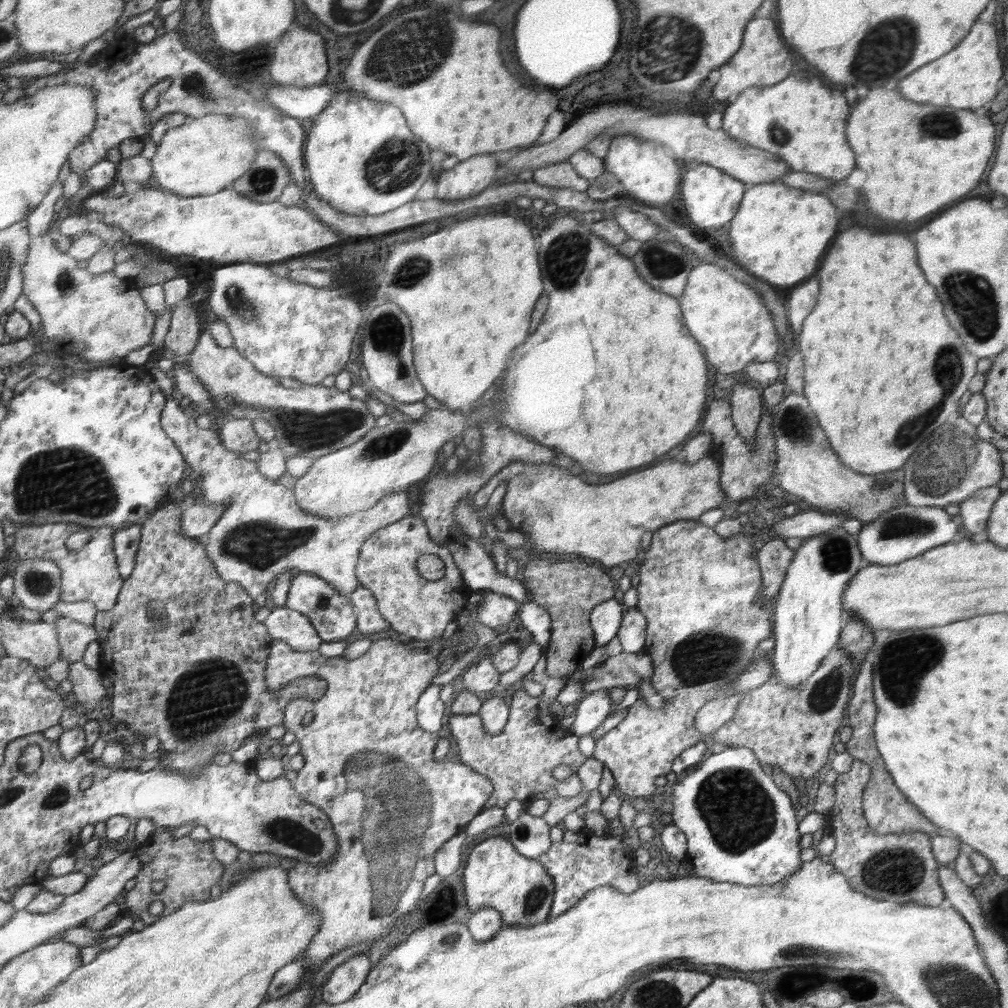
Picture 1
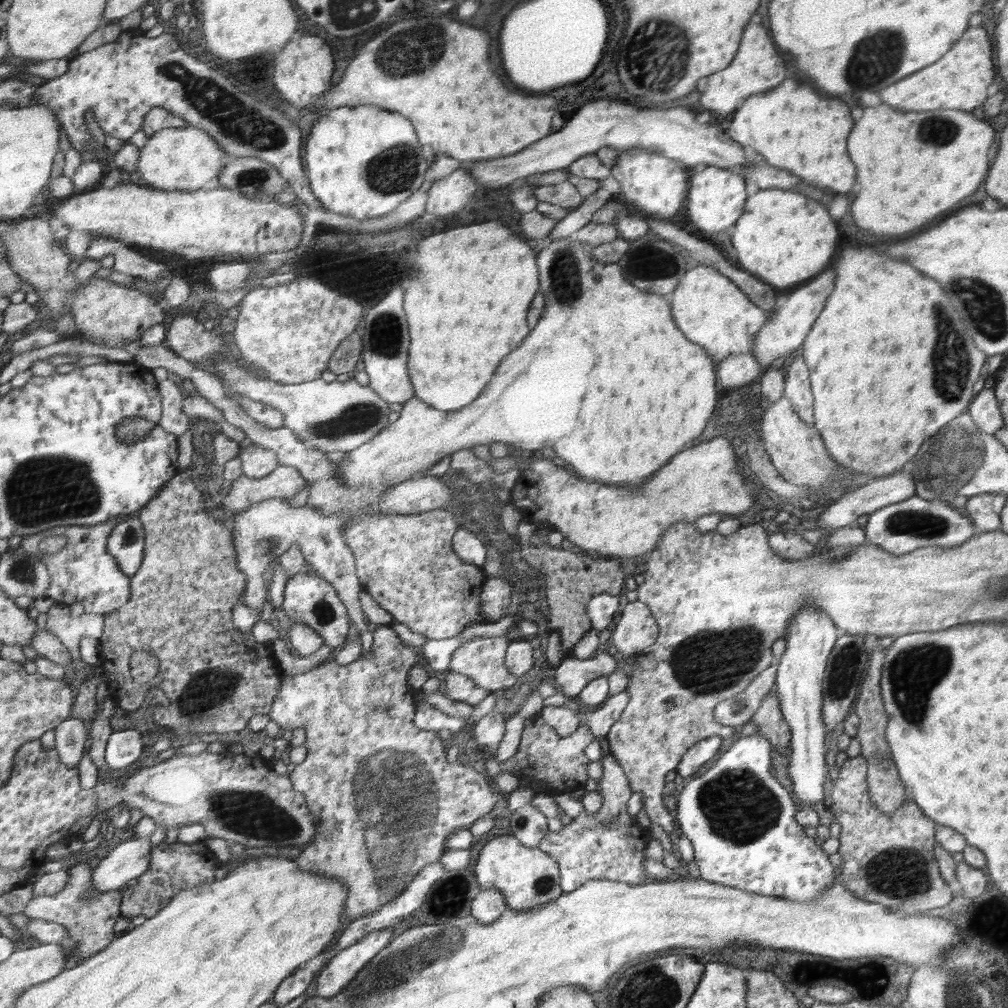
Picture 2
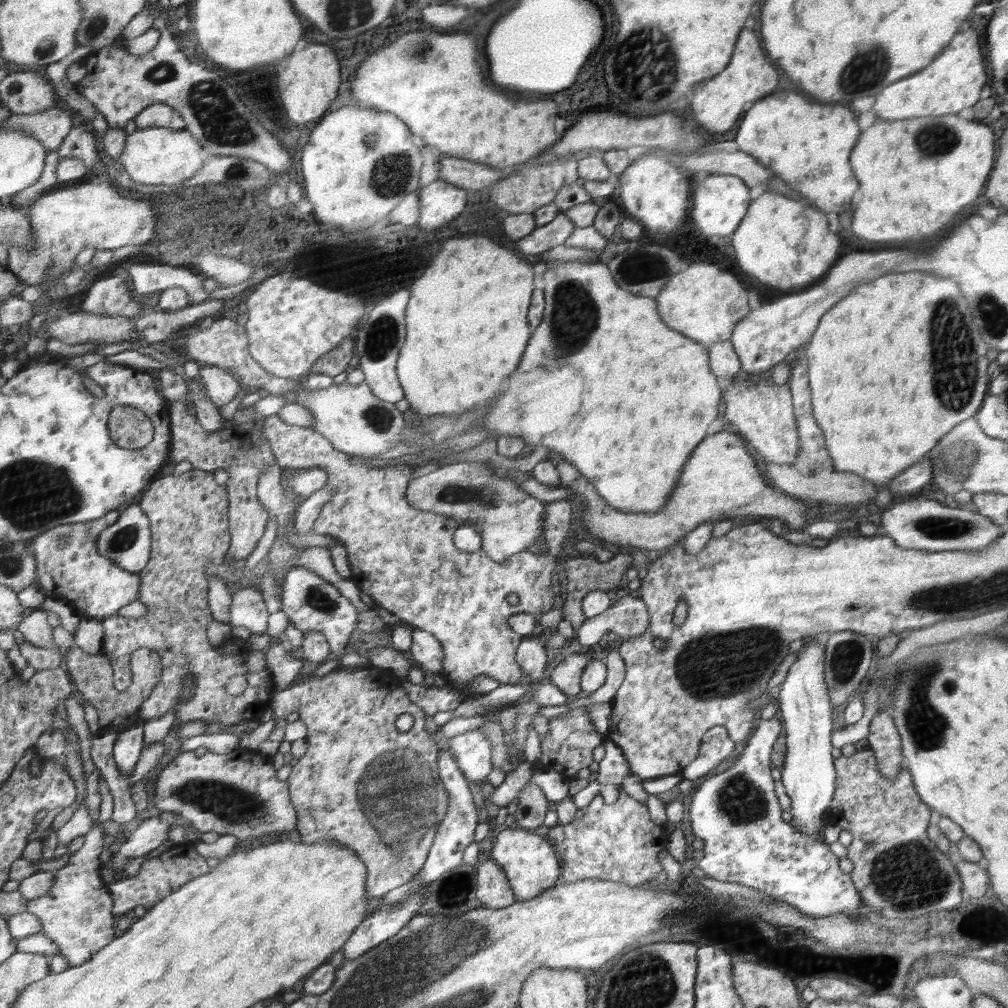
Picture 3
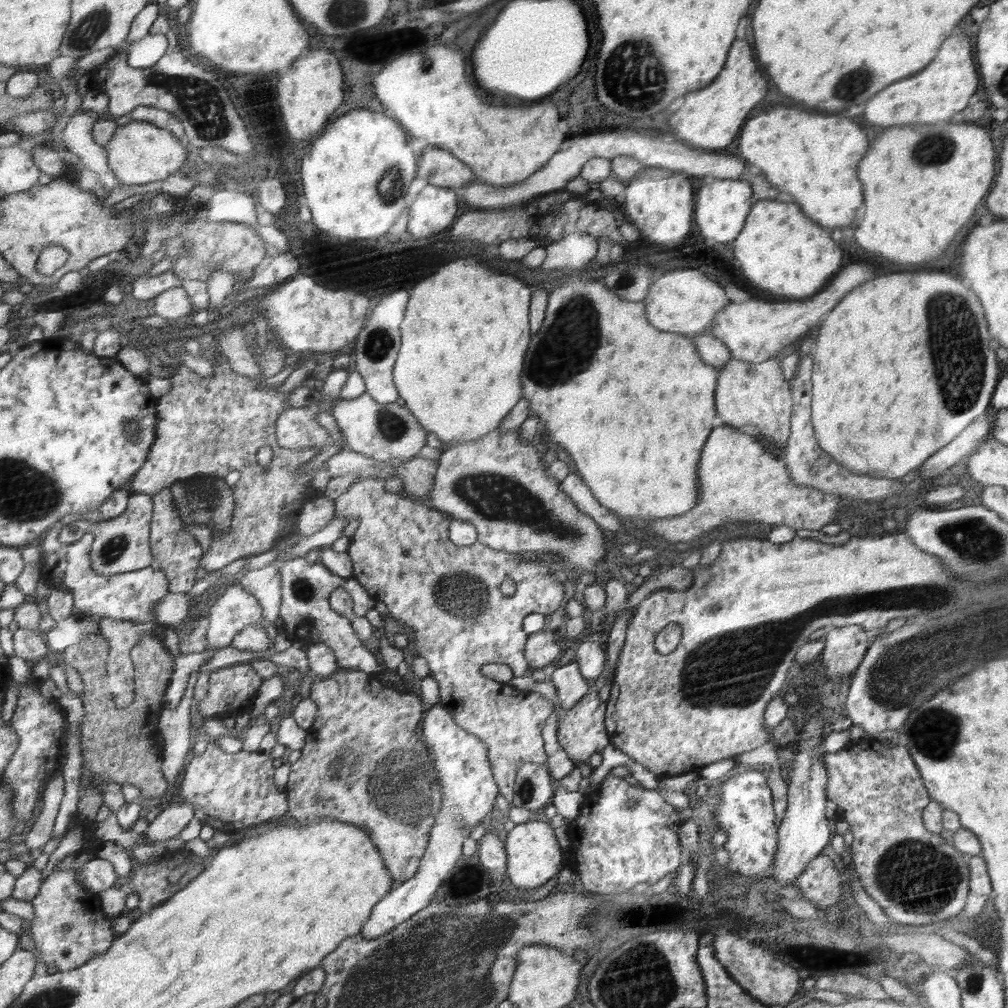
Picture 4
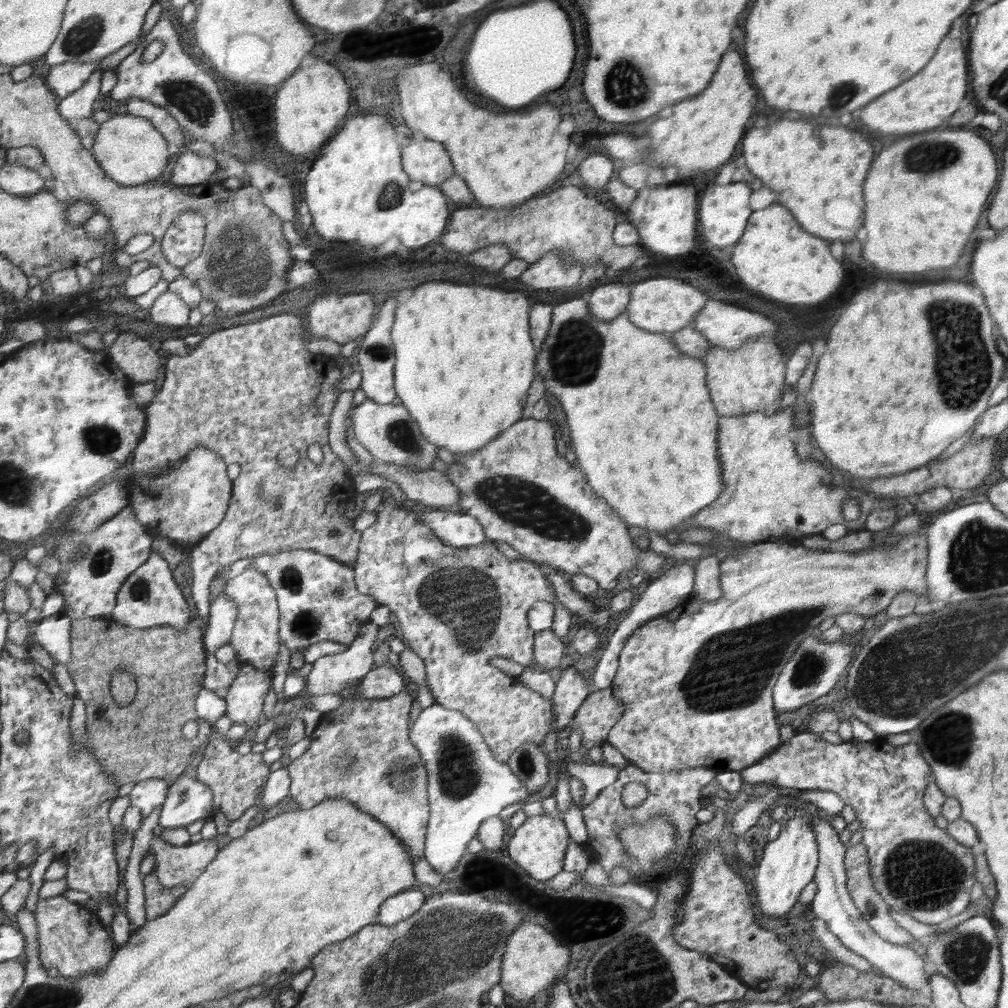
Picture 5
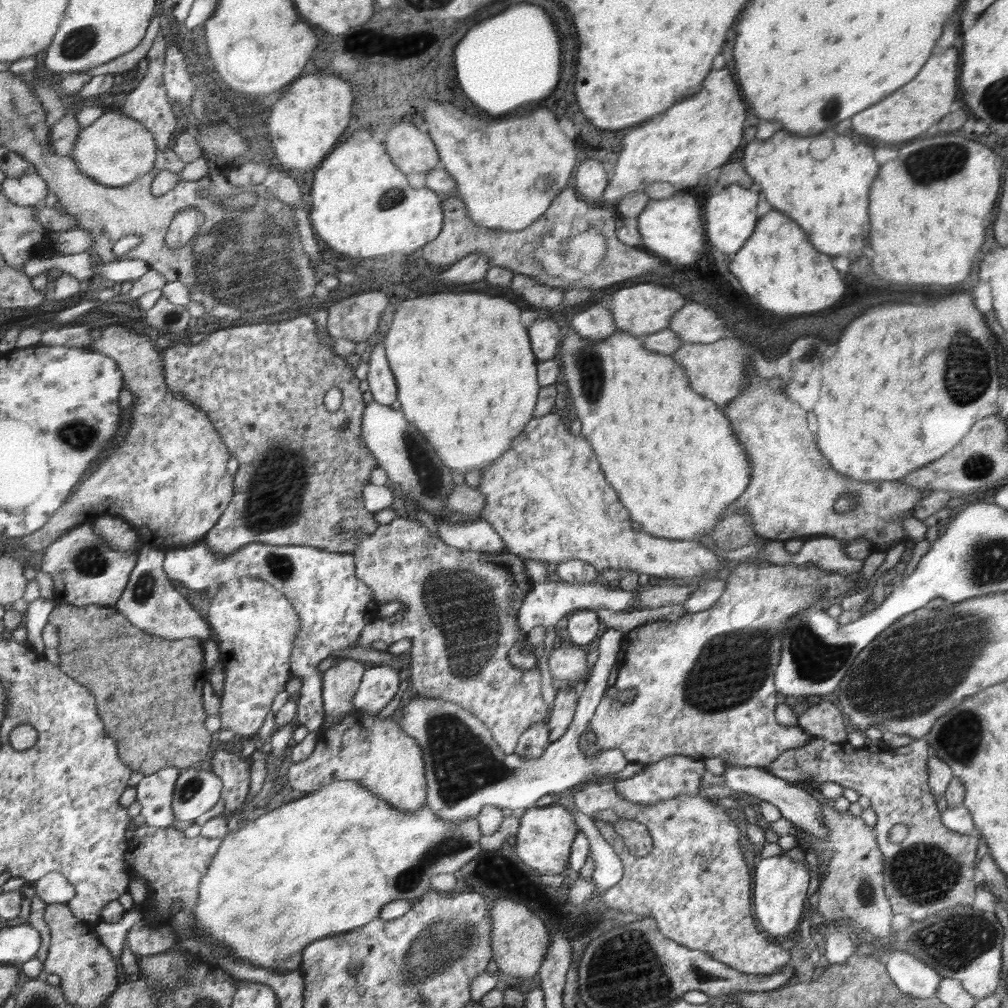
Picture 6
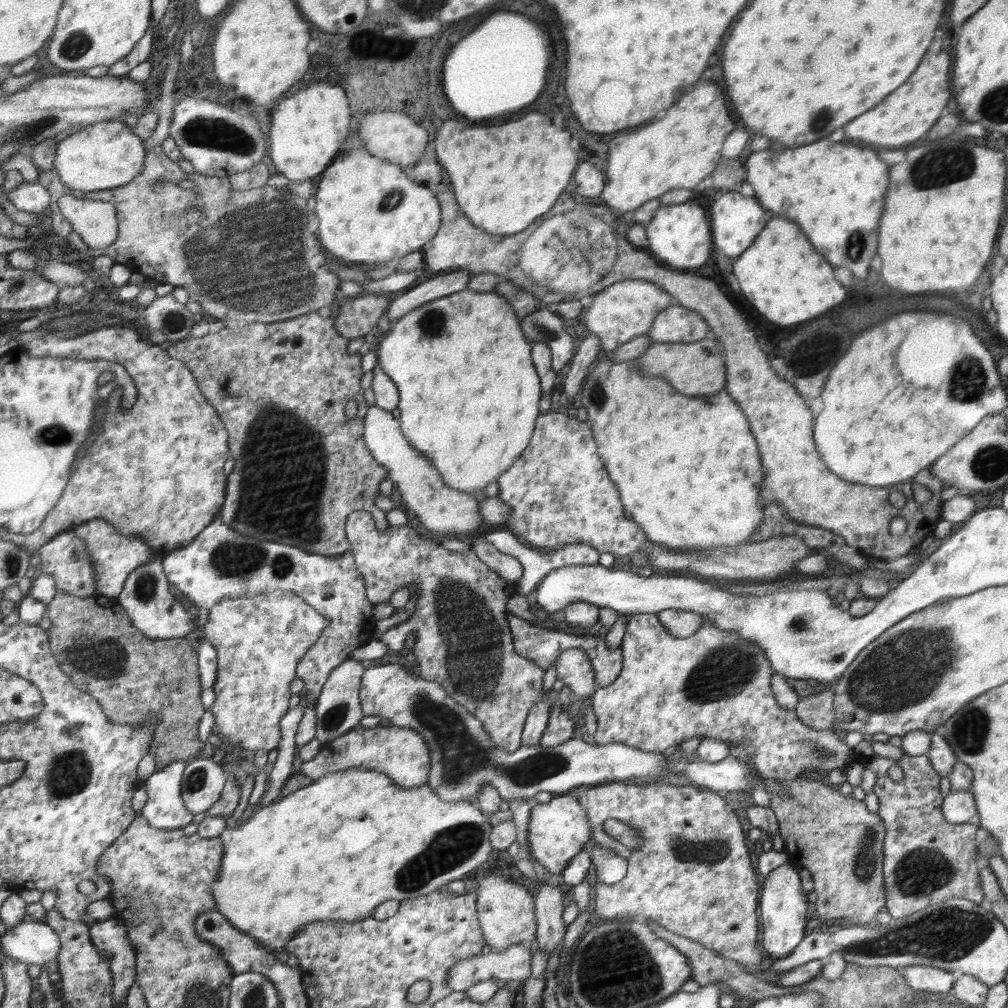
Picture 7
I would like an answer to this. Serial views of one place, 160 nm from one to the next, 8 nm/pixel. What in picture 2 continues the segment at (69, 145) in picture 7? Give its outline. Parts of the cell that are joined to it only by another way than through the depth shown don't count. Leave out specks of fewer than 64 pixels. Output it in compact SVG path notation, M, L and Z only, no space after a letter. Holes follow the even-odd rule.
M189 125L168 128L148 135L146 145L140 149L136 172L148 186L165 191L197 191L204 184L220 178L230 155L202 128Z

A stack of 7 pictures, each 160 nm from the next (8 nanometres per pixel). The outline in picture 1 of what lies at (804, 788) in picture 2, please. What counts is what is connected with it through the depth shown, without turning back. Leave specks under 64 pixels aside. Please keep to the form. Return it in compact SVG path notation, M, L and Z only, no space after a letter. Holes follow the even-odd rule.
M842 527L807 537L795 551L794 562L788 568L781 592L777 595L773 630L775 646L769 654L774 682L789 687L806 682L837 646L843 631L845 591L863 565L857 535L844 532Z

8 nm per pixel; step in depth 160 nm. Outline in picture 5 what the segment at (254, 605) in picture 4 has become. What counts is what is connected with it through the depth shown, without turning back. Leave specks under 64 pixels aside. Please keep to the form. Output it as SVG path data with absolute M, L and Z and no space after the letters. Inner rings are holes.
M220 593L218 598L211 601L209 619L204 632L204 647L207 655L214 654L218 648L230 642L236 617L237 604L226 594Z

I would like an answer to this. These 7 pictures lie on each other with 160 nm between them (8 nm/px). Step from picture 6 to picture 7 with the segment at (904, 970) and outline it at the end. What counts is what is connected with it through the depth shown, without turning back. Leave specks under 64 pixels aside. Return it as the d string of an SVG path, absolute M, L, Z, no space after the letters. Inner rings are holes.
M918 965L900 970L909 980L910 987L916 991L949 993L958 978L958 974L955 972L930 966Z

